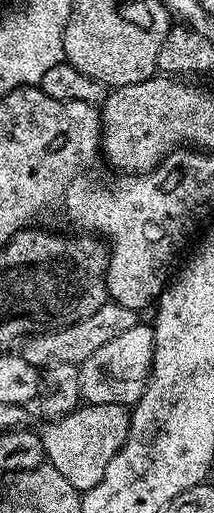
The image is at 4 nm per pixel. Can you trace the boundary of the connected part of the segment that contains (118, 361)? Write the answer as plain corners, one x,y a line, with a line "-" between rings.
137,322
126,334
118,334
106,346
98,346
86,362
79,365
80,399
84,404
122,404
134,406
142,398
144,387
152,374
154,338
152,329
144,322

